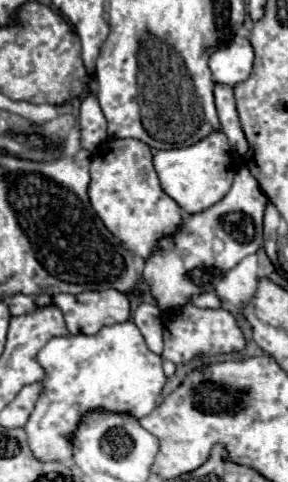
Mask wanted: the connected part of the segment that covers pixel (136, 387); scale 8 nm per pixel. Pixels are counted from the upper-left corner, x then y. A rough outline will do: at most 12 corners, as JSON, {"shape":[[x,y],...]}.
{"shape":[[131,320],[51,338],[25,432],[71,458],[85,410],[149,416],[163,360]]}

